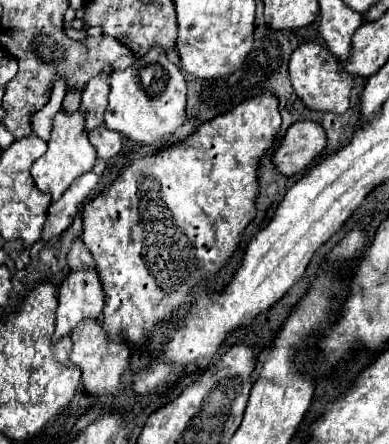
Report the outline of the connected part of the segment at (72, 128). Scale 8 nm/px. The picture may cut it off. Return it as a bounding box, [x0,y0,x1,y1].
[31,110,97,202]

